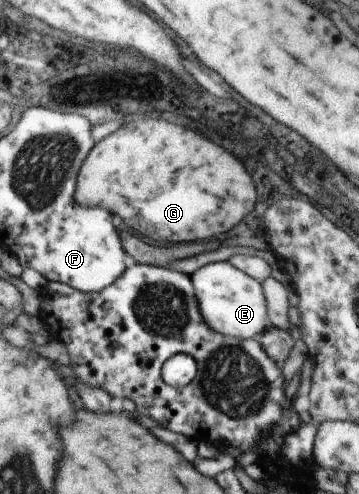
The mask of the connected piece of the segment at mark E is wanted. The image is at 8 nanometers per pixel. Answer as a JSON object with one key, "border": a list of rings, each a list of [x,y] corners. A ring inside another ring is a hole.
{"border":[[[229,261],[210,263],[191,275],[200,314],[221,335],[237,339],[255,339],[267,332],[268,300],[259,281],[241,272]]]}

